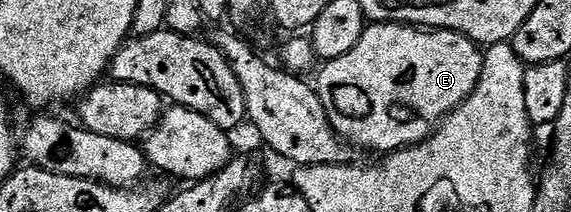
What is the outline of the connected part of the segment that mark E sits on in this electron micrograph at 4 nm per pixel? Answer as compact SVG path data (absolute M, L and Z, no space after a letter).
M371 23L364 28L353 51L326 62L323 70L318 70L317 92L329 123L344 141L350 141L360 150L372 149L378 155L386 155L426 141L448 113L471 98L471 92L481 79L483 55L480 46L464 33L454 33L452 29L428 31L413 25Z

